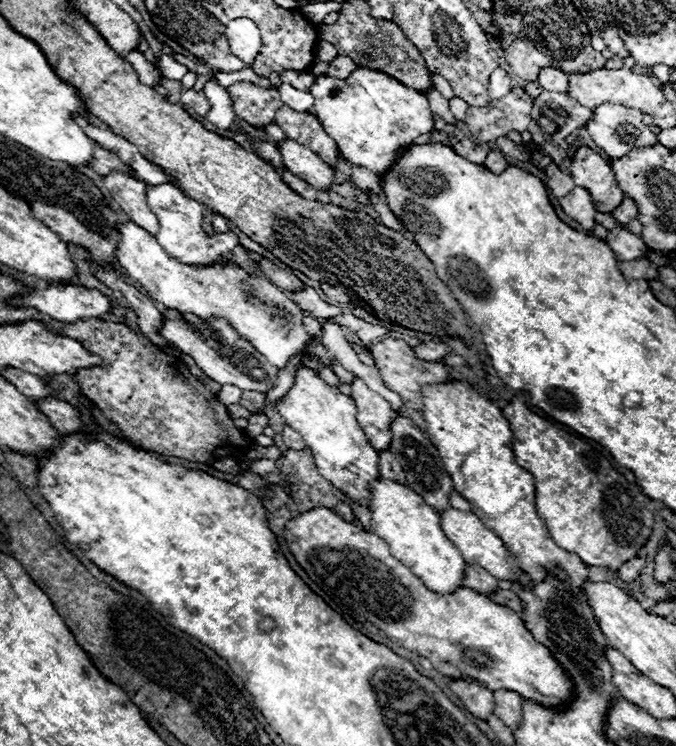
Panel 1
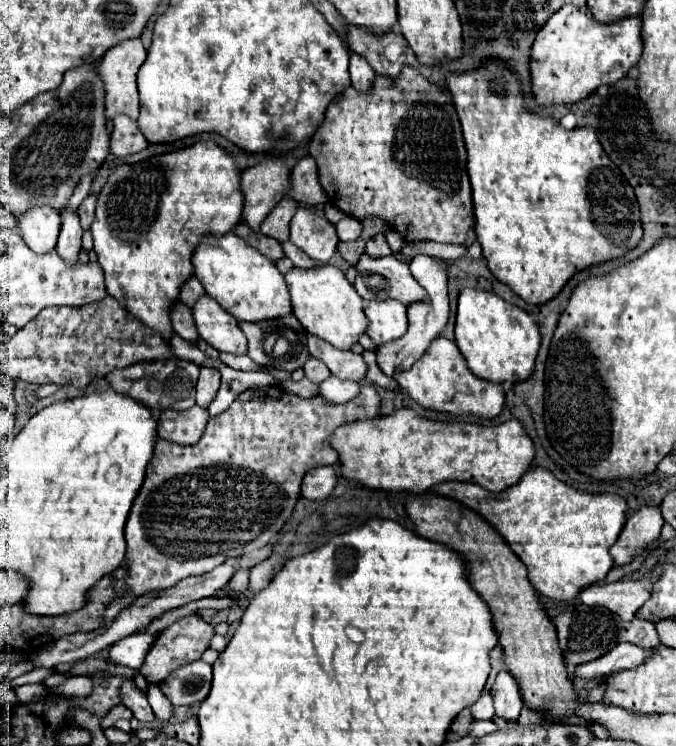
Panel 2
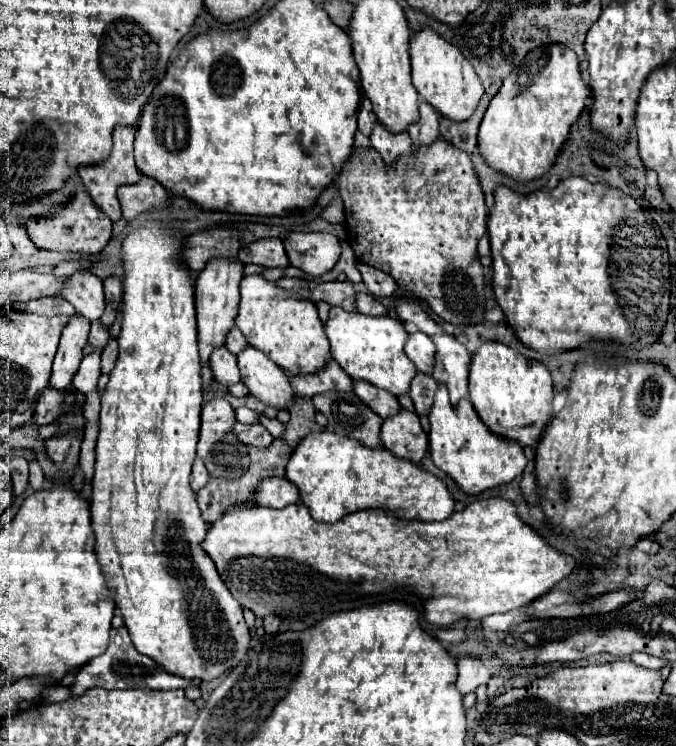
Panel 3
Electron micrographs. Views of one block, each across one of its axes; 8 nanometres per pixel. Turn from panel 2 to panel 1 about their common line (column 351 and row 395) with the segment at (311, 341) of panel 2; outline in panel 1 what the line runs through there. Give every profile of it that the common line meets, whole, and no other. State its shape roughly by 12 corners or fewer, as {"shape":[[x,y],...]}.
{"shape":[[362,378],[350,384],[356,418],[376,450],[398,416]]}

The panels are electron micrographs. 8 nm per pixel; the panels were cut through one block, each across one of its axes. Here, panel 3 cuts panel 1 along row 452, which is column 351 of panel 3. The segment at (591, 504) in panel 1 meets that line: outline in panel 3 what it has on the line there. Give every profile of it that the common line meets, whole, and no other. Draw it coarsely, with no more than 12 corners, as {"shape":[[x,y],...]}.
{"shape":[[504,498],[444,522],[234,506],[202,548],[258,618],[392,588],[510,612],[576,562]]}

